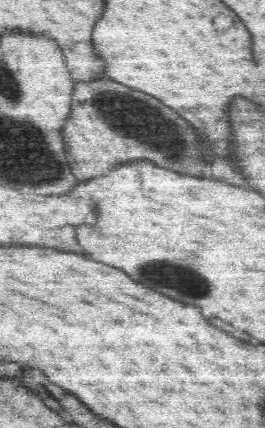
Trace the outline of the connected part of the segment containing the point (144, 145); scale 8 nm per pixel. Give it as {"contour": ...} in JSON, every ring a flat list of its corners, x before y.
{"contour":[[110,77,74,83,70,114,61,134,66,146,66,160,80,182,98,174,108,174,114,166,130,160,150,160,156,166,180,174,206,176,202,174,205,160,198,158,194,128,158,98,142,94]]}

